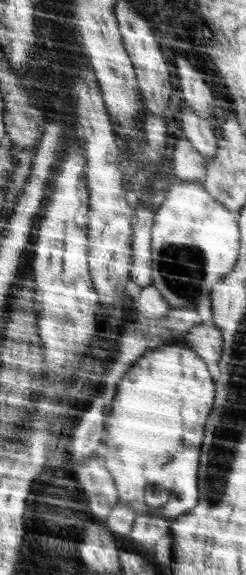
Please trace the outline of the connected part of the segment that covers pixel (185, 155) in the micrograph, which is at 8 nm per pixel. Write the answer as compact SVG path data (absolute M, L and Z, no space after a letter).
M183 134L178 138L172 160L178 180L201 181L205 177L205 159Z

